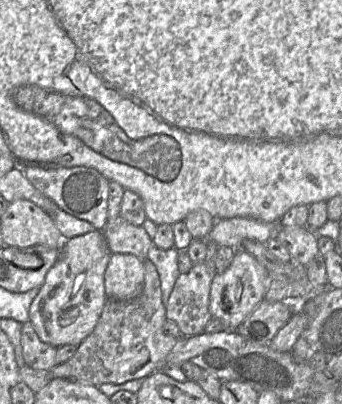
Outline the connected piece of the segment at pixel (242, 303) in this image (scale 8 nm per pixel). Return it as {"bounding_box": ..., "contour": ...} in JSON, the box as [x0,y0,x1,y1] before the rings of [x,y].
{"bounding_box":[209,249,270,332],"contour":[[[237,249],[232,263],[223,273],[214,275],[209,297],[209,308],[212,317],[220,319],[227,331],[237,332],[239,326],[252,314],[264,300],[269,287],[270,275],[254,256],[243,249]]]}

